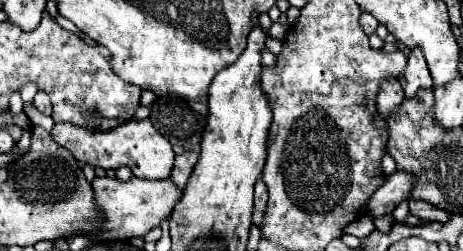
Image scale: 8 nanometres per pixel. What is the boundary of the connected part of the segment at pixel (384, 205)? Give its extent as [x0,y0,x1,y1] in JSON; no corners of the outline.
[366,171,414,219]

